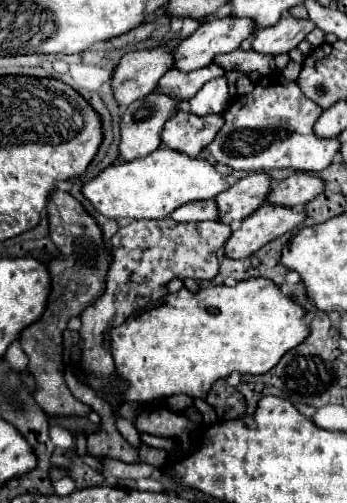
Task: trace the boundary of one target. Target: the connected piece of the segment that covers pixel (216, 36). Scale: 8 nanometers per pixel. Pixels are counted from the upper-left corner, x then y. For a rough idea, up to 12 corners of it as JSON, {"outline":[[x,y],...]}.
{"outline":[[224,17],[204,23],[172,49],[178,71],[208,67],[238,49],[254,25]]}

